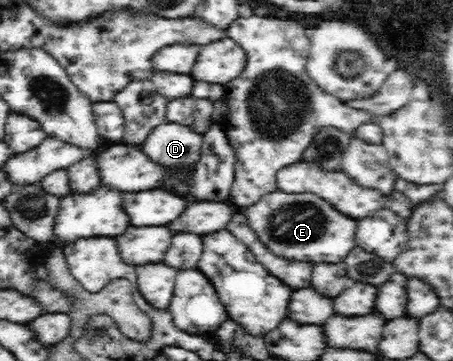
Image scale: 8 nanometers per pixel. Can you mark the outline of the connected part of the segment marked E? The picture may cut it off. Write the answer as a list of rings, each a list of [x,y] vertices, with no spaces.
[[[273,191],[254,207],[244,207],[250,229],[276,257],[306,263],[340,263],[357,245],[357,221],[342,215],[331,203],[313,193]]]

